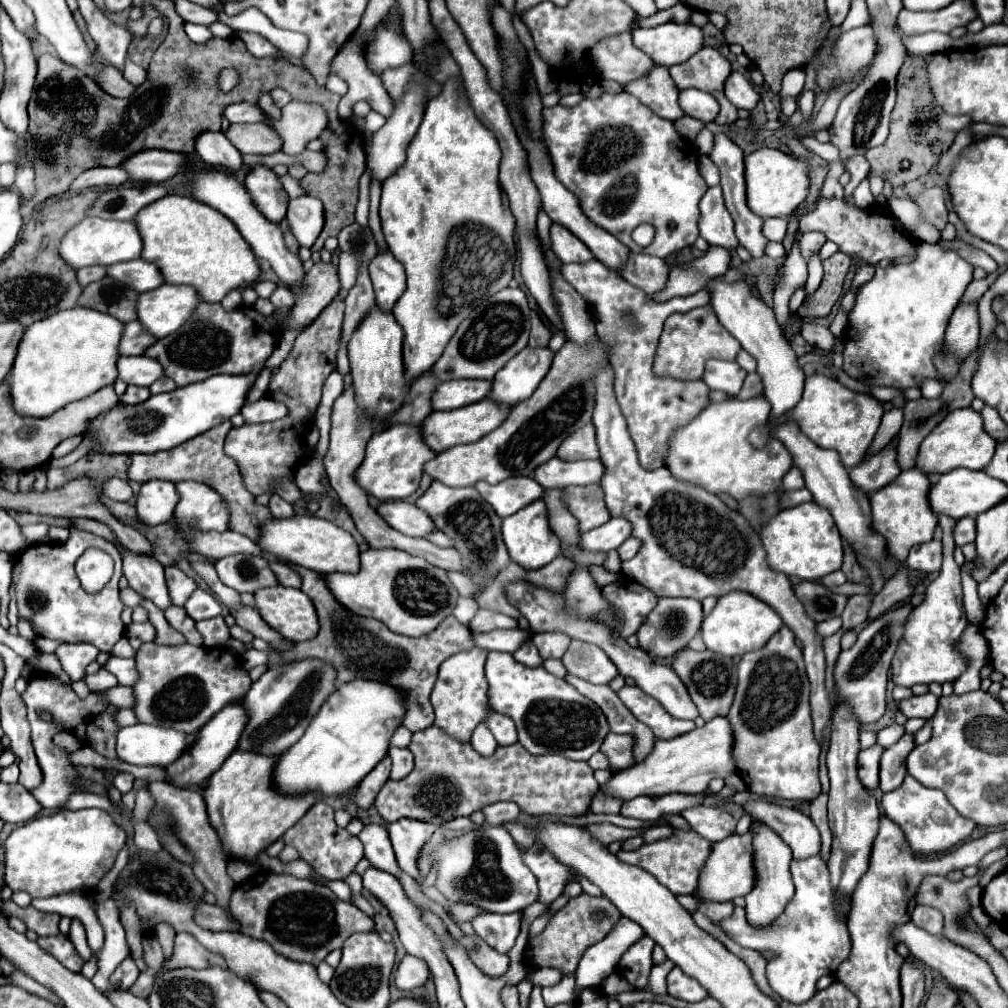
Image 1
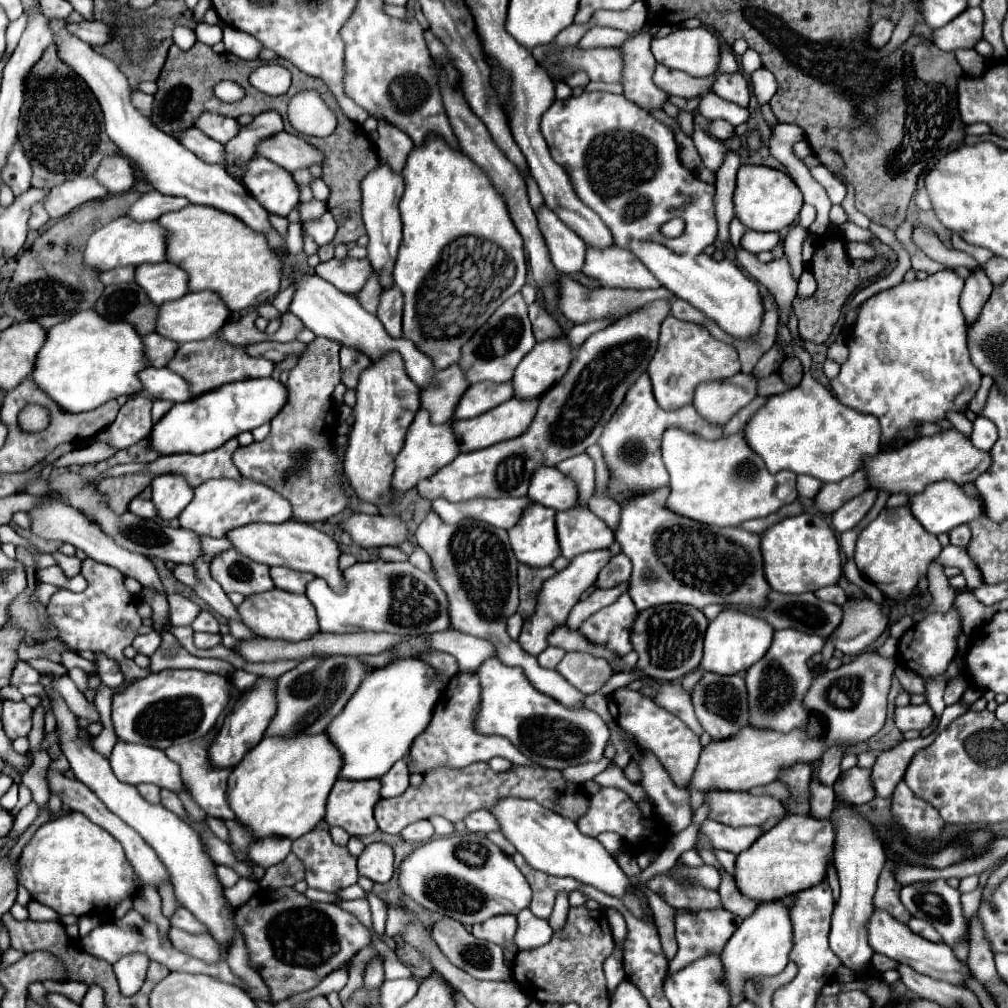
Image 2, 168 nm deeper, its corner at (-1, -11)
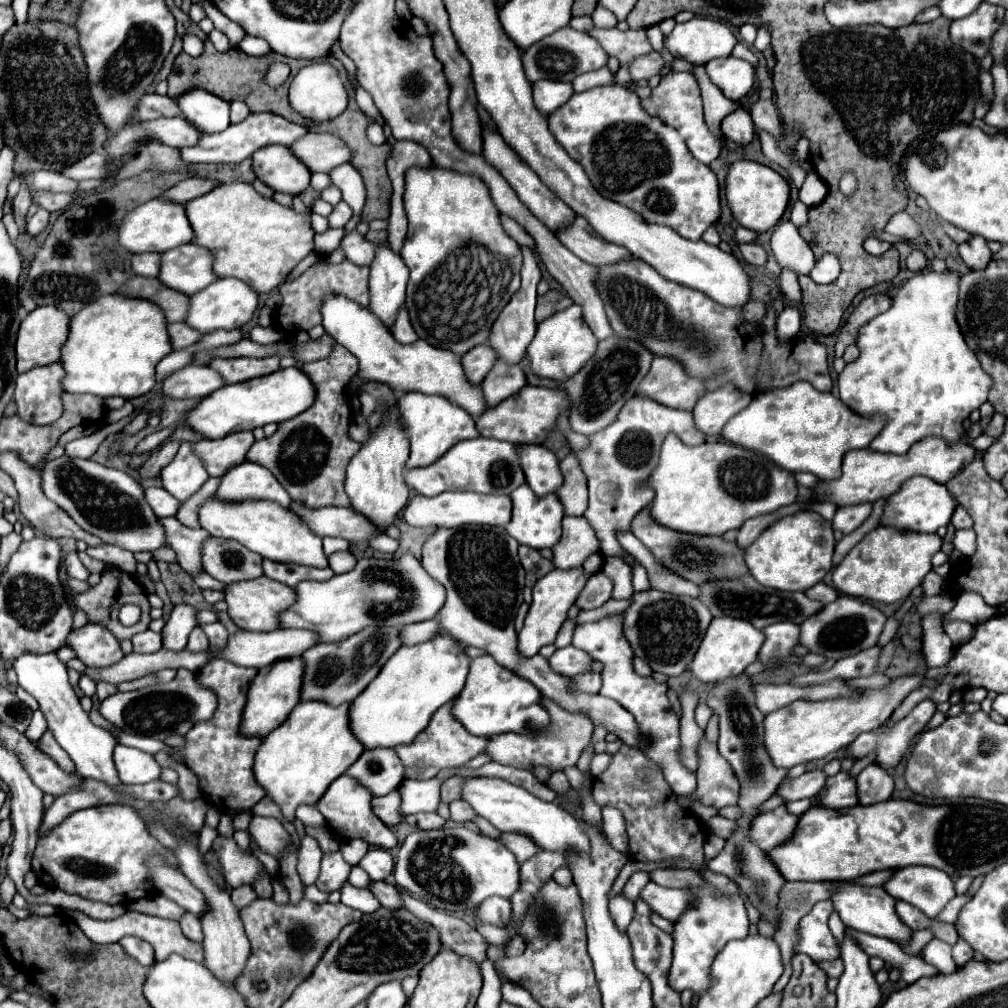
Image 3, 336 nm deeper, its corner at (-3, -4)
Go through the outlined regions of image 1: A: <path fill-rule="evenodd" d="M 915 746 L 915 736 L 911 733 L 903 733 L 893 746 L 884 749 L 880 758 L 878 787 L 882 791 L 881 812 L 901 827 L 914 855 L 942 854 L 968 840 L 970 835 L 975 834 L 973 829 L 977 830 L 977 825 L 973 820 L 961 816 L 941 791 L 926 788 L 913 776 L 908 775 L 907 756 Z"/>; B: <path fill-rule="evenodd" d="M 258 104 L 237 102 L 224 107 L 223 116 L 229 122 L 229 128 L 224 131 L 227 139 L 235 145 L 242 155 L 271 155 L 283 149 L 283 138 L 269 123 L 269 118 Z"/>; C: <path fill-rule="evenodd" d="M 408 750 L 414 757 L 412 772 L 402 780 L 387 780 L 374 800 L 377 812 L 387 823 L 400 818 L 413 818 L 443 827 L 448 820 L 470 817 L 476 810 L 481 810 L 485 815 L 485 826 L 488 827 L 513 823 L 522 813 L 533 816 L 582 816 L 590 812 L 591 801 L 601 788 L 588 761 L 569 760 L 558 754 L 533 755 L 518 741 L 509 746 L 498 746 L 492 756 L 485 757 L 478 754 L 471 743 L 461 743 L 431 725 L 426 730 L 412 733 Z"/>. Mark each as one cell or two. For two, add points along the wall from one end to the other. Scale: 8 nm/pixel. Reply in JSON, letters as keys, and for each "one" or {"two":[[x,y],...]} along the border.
{"A":{"two":[[907,775],[898,786],[882,793]]},"B":{"two":[[268,122],[236,122],[229,124]]},"C":{"two":[[481,810],[485,805],[494,801],[511,800],[522,812]]}}

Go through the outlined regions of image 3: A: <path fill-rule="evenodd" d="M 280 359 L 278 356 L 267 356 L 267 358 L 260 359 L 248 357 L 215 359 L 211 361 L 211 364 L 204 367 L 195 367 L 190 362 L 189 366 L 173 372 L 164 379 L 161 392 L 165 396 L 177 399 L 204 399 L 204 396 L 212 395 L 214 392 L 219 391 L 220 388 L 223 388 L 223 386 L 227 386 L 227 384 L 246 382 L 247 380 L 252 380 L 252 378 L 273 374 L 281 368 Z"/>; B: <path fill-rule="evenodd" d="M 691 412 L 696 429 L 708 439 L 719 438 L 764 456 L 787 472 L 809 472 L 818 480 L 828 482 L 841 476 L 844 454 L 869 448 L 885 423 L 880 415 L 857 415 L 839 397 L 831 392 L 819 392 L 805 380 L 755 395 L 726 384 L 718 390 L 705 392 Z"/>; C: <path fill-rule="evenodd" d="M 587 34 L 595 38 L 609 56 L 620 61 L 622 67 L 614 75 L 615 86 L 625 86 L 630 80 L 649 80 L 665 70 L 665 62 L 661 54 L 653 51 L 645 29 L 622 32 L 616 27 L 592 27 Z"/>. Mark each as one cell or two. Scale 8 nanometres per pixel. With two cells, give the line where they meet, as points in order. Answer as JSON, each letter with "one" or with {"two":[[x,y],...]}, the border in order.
{"A":{"two":[[208,366],[212,367],[227,383]]},"B":{"two":[[753,395],[747,405],[721,428],[718,432],[718,437]]},"C":{"two":[[652,51],[637,55],[626,66],[631,79]]}}

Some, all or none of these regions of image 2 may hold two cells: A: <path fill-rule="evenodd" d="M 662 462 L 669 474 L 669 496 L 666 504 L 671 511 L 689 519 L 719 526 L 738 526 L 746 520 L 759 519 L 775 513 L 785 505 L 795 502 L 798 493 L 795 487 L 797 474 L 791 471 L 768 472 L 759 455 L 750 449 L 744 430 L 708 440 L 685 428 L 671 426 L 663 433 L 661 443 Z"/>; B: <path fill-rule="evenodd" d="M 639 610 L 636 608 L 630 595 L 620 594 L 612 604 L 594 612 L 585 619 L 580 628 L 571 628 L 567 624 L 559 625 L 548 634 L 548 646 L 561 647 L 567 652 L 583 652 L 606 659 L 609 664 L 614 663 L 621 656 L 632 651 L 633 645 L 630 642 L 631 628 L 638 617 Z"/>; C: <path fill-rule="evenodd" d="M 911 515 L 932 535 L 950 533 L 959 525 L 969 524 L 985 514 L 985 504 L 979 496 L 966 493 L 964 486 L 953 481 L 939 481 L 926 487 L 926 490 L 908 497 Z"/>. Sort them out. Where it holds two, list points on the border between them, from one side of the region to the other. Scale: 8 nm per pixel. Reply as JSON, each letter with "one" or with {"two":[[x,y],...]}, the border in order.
{"A":"one","B":{"two":[[579,628],[591,642],[606,646],[620,656]]},"C":"one"}

